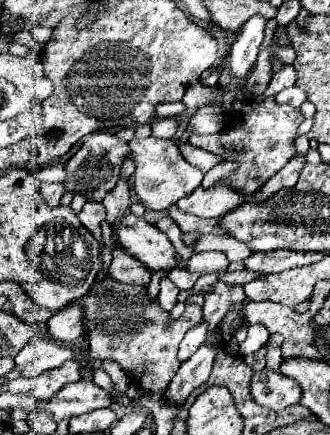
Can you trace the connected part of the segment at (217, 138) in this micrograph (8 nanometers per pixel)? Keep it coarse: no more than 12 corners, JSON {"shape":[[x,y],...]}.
{"shape":[[244,100],[192,146],[236,160],[218,184],[252,196],[296,154],[300,110]]}

